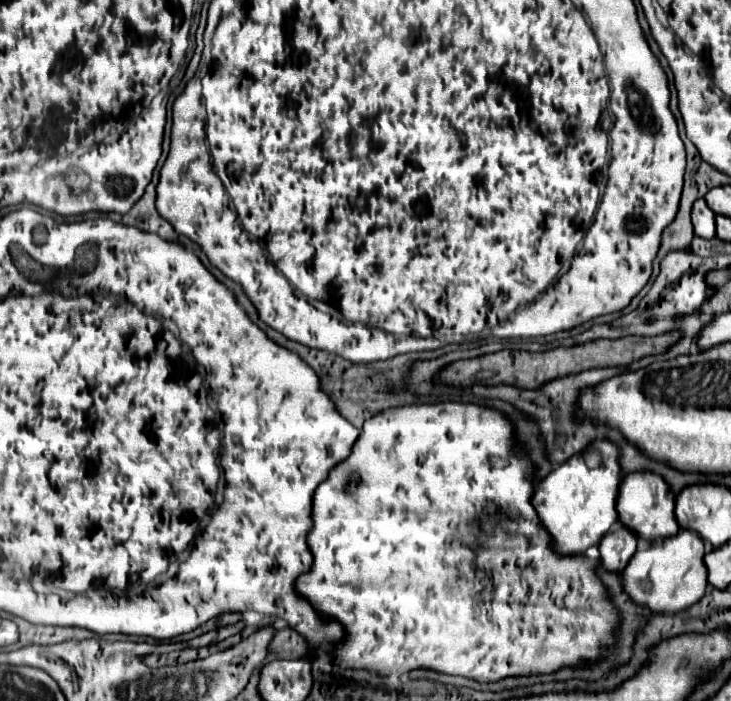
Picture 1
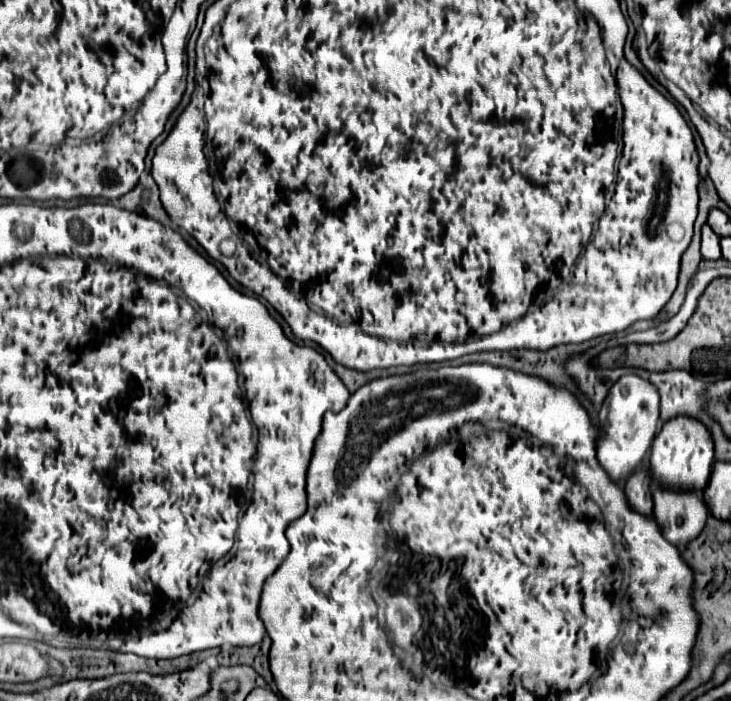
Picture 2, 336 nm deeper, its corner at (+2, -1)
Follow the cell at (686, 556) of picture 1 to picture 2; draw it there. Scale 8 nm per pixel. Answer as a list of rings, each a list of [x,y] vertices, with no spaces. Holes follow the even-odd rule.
[[[653,485],[653,503],[653,515],[663,537],[677,547],[689,545],[707,523],[709,509],[697,491],[675,493]]]

